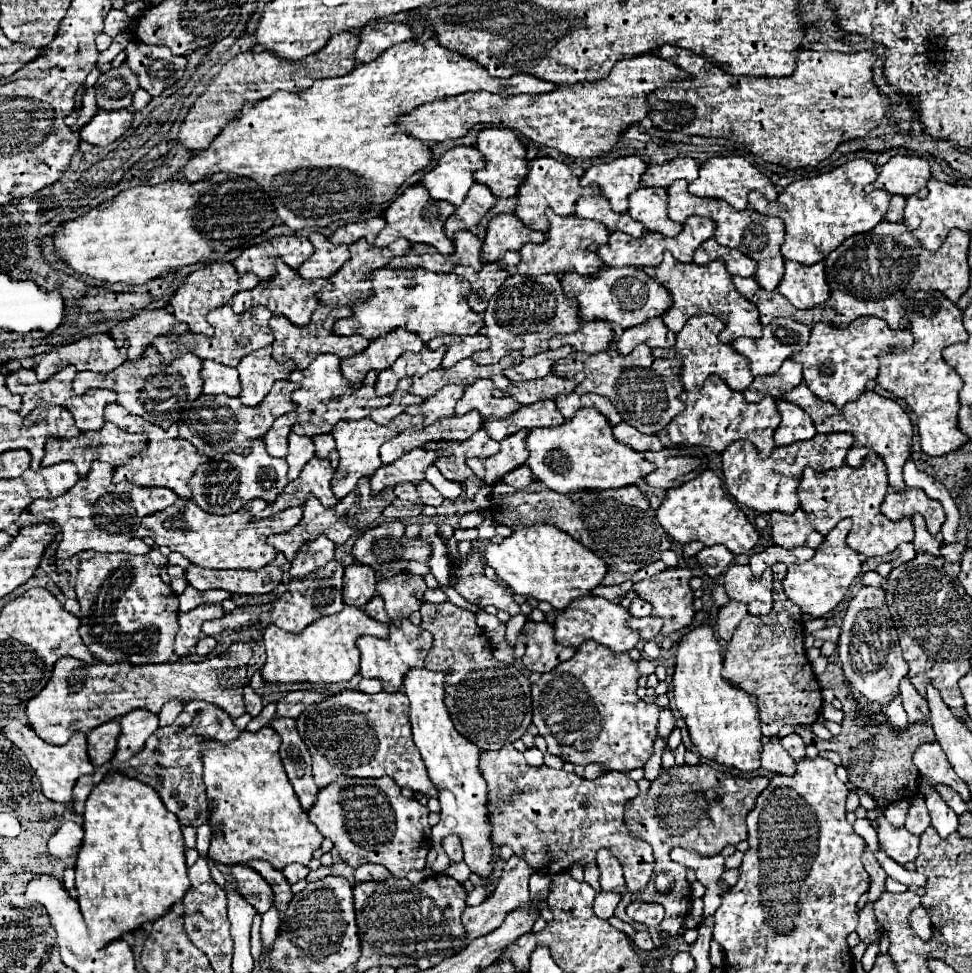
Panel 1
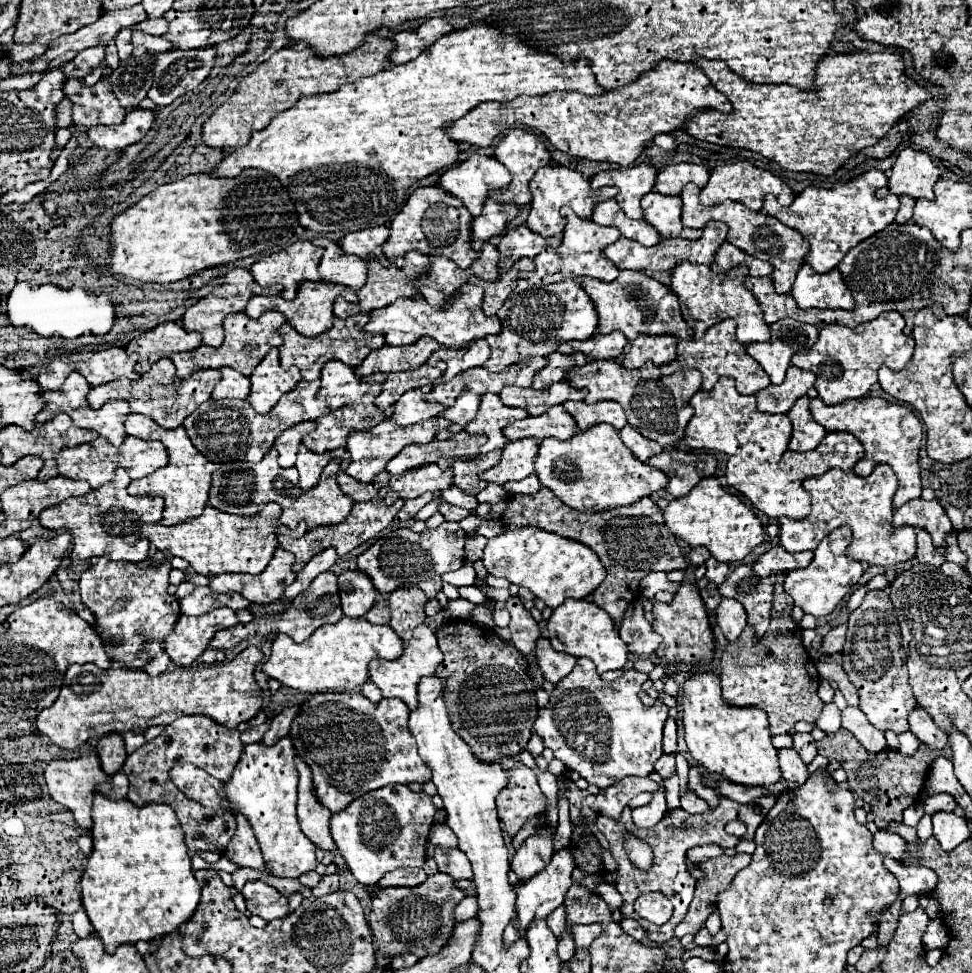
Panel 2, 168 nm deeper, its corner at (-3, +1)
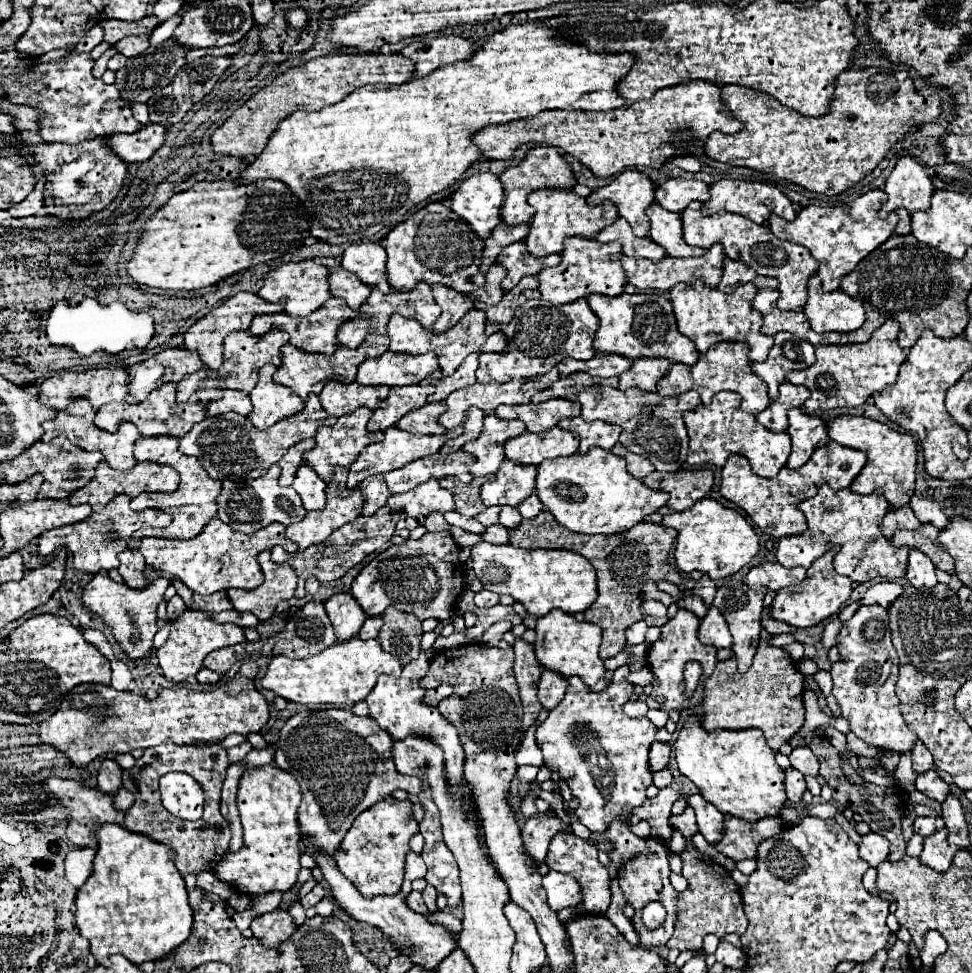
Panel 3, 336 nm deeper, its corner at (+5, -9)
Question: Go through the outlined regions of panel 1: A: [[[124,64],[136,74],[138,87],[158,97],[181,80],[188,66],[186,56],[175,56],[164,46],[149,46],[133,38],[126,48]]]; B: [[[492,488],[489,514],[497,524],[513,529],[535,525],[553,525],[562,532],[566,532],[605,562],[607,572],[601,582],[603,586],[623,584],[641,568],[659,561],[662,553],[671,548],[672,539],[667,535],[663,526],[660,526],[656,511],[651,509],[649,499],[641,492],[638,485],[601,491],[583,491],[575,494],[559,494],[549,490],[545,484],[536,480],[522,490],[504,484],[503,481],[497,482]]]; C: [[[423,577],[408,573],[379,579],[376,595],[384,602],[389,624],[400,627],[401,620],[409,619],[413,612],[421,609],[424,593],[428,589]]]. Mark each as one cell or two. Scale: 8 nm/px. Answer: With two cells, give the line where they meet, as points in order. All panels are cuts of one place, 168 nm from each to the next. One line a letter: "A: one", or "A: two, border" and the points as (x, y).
A: one
B: one
C: one

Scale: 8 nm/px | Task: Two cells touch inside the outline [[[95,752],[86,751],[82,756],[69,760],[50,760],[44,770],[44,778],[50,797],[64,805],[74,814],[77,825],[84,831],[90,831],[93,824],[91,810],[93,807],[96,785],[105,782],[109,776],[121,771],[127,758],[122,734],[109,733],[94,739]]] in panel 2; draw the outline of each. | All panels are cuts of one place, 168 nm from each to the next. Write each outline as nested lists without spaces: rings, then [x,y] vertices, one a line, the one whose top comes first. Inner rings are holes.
[[[112,732],[94,739],[93,743],[104,773],[111,776],[121,771],[127,758],[122,734]]]
[[[90,750],[75,759],[50,760],[46,770],[44,770],[44,778],[50,797],[74,814],[75,822],[82,830],[90,831],[93,824],[91,810],[96,785],[105,782],[109,778],[100,766],[98,754]]]

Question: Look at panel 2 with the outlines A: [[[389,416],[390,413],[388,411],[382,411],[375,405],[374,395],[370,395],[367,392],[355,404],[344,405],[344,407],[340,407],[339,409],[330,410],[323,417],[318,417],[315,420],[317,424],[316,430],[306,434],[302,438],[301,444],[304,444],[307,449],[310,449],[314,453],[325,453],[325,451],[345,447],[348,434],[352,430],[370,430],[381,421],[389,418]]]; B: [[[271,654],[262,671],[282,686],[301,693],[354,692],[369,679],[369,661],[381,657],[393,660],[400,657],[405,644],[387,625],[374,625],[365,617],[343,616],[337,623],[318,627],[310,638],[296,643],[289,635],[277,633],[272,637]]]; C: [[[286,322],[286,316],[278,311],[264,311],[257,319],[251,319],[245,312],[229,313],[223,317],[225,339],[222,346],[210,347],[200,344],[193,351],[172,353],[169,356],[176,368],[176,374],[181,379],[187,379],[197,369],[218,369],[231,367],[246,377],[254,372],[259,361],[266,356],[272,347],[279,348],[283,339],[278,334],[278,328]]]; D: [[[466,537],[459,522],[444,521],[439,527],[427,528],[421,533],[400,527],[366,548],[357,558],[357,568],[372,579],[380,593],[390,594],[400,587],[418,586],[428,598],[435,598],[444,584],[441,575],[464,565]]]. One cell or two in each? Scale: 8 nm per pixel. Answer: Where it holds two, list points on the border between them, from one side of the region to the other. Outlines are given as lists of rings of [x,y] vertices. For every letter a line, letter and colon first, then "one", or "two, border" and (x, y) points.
A: one
B: one
C: one
D: one

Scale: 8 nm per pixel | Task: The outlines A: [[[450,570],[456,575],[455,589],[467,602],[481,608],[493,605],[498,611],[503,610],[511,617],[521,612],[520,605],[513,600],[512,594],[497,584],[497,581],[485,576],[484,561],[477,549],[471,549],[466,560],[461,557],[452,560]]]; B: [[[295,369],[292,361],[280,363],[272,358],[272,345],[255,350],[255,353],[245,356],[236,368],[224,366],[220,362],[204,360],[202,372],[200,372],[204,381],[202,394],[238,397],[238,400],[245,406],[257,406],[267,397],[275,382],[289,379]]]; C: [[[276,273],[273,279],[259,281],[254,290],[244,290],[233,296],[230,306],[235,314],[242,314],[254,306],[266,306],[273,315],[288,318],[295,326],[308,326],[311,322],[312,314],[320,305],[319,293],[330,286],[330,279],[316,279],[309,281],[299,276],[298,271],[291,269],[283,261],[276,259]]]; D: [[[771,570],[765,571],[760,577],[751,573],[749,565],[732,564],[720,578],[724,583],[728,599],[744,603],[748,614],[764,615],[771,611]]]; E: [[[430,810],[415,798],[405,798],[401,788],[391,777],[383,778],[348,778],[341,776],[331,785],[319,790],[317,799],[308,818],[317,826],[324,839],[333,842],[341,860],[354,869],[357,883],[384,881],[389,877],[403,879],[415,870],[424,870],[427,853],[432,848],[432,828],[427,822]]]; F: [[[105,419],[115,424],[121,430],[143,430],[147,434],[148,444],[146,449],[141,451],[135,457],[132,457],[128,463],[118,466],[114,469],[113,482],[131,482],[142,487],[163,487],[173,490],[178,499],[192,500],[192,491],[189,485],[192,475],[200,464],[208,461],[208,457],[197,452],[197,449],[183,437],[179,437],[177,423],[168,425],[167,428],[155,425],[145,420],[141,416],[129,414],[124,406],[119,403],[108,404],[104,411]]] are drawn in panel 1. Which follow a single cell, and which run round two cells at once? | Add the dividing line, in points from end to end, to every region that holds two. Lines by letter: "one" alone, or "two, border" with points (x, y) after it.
A: one
B: two, border (236, 368), (241, 387), (237, 394), (238, 396)
C: one
D: one
E: two, border (354, 869), (367, 862), (379, 863), (392, 876)
F: one

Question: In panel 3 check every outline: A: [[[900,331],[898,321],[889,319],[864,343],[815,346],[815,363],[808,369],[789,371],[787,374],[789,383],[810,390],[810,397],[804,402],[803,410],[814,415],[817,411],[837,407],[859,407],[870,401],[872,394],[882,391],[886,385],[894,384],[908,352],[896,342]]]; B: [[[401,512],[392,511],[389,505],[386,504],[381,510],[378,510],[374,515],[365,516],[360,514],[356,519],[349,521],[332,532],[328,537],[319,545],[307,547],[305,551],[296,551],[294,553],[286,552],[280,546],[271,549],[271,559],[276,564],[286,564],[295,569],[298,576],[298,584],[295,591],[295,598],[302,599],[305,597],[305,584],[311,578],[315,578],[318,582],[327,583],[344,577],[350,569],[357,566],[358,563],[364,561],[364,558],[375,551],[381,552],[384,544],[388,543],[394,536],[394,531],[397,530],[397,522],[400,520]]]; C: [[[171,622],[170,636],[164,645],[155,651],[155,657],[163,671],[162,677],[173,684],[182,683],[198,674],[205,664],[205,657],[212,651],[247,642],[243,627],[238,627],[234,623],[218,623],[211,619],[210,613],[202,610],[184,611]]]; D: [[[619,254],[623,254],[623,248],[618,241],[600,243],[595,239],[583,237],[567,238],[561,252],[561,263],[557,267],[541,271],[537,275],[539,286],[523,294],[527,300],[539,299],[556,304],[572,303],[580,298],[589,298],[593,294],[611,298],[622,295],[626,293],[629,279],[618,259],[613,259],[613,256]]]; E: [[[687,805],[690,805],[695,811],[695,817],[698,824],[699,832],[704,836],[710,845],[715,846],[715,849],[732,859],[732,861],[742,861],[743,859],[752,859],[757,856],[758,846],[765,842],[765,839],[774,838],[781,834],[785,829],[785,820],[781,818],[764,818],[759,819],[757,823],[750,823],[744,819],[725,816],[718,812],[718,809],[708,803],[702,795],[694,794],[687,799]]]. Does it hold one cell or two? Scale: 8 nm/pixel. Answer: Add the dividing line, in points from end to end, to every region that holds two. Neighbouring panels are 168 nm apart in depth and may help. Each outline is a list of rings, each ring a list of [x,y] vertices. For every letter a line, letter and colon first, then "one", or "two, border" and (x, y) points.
A: one
B: one
C: one
D: one
E: two, border (724, 815), (722, 838), (714, 845)

